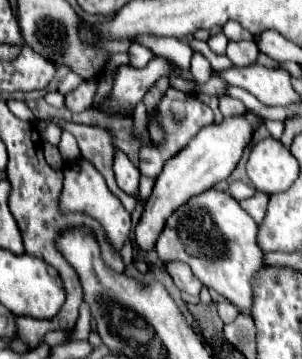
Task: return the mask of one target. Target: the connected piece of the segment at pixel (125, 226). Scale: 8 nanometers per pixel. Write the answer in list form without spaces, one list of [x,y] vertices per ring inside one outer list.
[[[84,158],[76,162],[68,162],[64,166],[64,188],[62,188],[58,206],[62,214],[80,212],[94,218],[104,228],[106,238],[112,244],[114,252],[120,252],[124,242],[130,236],[130,230],[132,230],[130,212],[122,206],[122,202],[118,202],[118,198],[114,198],[114,194],[110,194],[110,188],[106,186],[106,180],[102,178],[102,174],[98,174],[98,170],[94,170],[94,166],[90,166],[90,162],[86,162]]]

